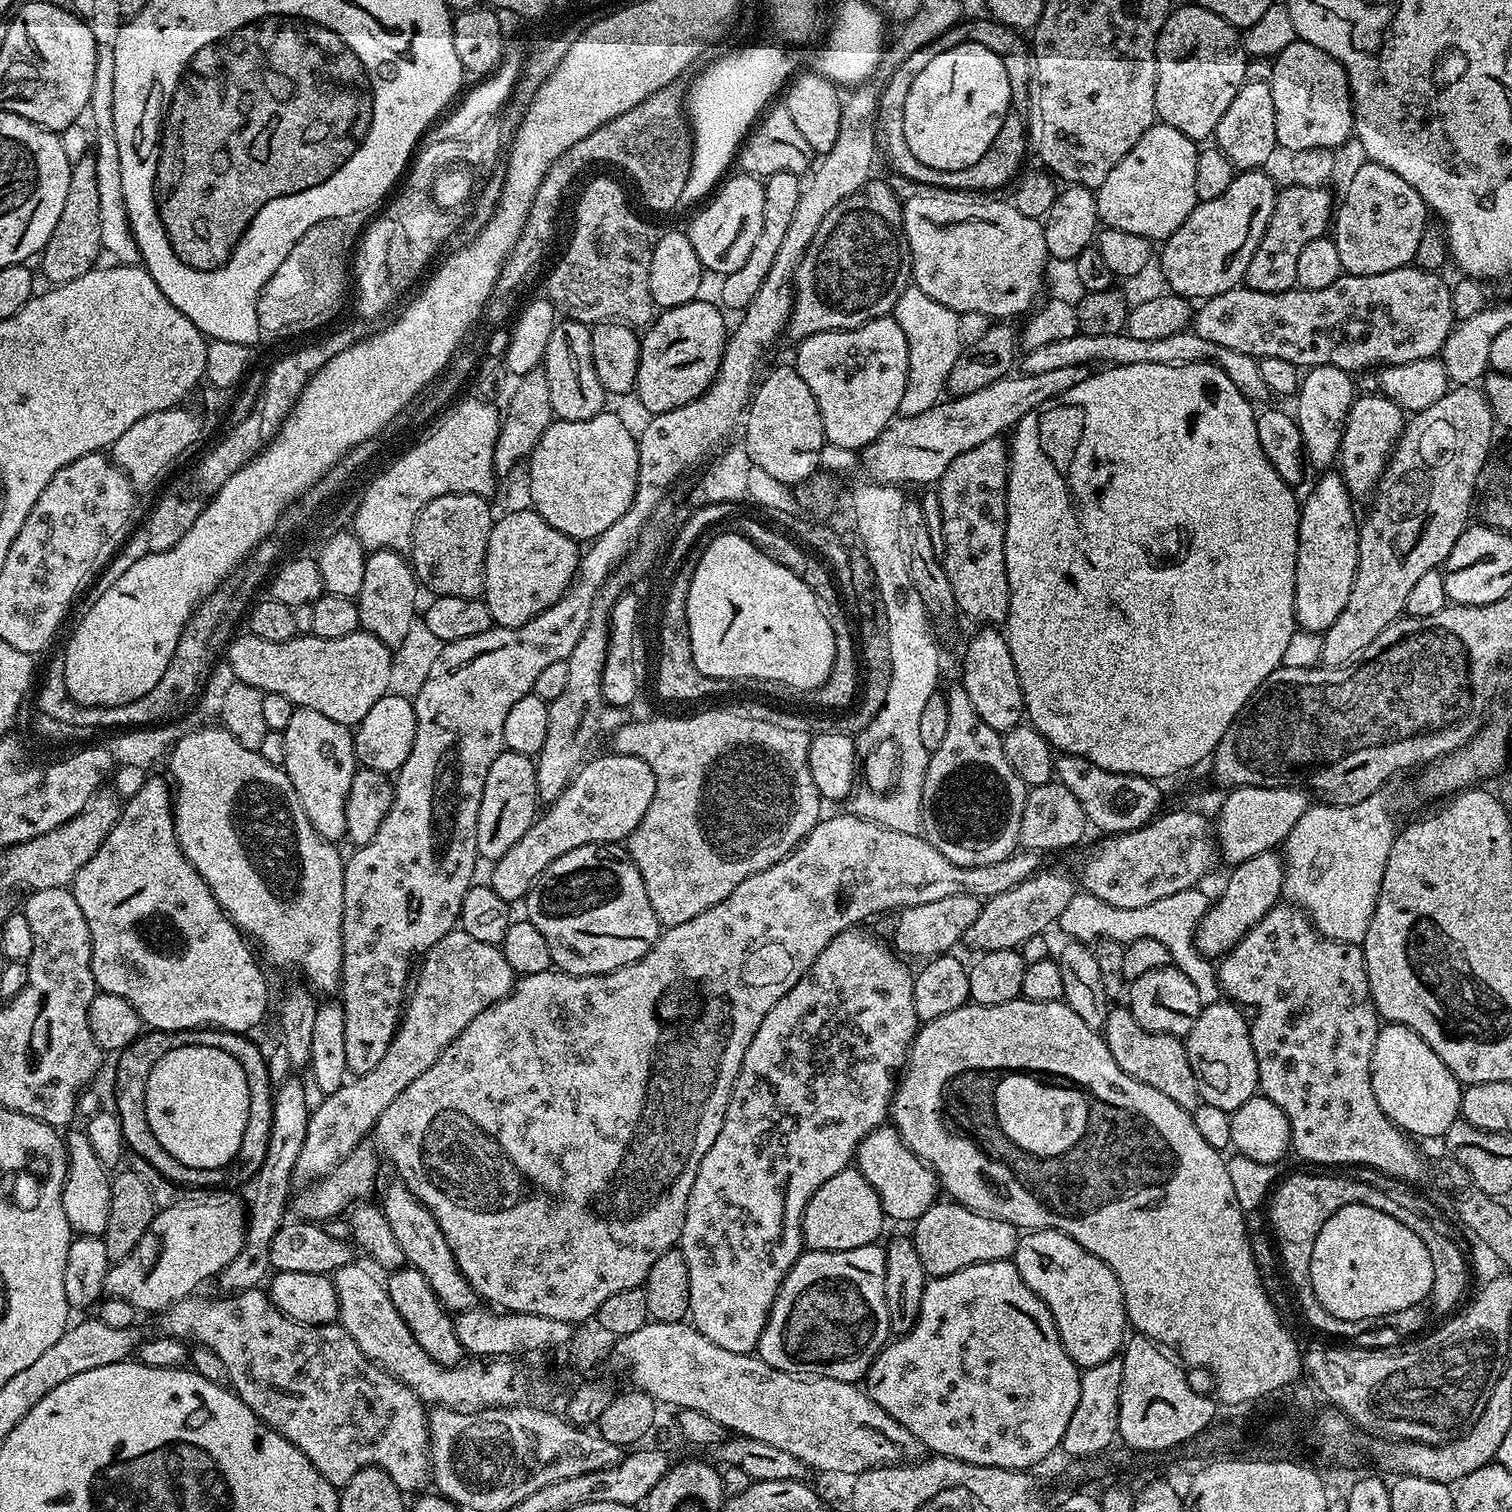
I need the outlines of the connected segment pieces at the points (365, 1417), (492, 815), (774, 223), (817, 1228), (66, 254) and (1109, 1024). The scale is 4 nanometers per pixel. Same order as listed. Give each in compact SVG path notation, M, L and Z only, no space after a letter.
M259 1287L225 1295L222 1298L225 1300L211 1300L208 1296L200 1295L193 1294L182 1298L177 1304L172 1304L159 1313L158 1319L160 1319L161 1326L164 1327L161 1328L163 1335L177 1336L178 1339L185 1342L214 1350L214 1354L218 1354L218 1358L222 1358L223 1364L226 1365L228 1384L234 1389L236 1395L242 1398L242 1402L246 1402L246 1406L250 1406L250 1410L254 1410L254 1414L263 1424L269 1424L275 1432L282 1434L282 1438L298 1446L298 1450L302 1450L302 1454L310 1458L314 1470L318 1470L318 1474L322 1474L326 1482L343 1486L346 1482L350 1482L350 1478L354 1478L354 1474L358 1474L358 1470L373 1467L390 1474L390 1478L394 1478L394 1482L405 1494L420 1494L427 1489L424 1487L429 1487L432 1459L428 1457L428 1412L425 1401L421 1400L418 1394L414 1394L414 1390L410 1390L405 1384L400 1384L391 1374L381 1370L373 1360L367 1360L362 1350L358 1350L358 1342L354 1342L354 1338L350 1338L350 1334L346 1334L346 1330L341 1328L339 1323L299 1324L289 1320L274 1307L267 1291Z
M503 751L494 758L486 770L486 782L482 786L482 806L478 806L478 830L476 854L481 861L494 862L530 830L538 815L538 782L536 761L533 757L517 752Z
M779 172L767 177L763 181L763 186L762 230L758 233L758 239L754 241L754 246L750 250L745 264L738 266L738 270L734 270L729 276L723 277L719 281L721 300L719 300L719 303L725 309L737 308L737 310L743 310L752 301L754 294L758 294L762 282L766 282L766 274L770 274L770 266L774 266L774 257L778 255L778 250L782 247L786 229L790 227L790 221L794 219L794 209L798 207L798 198L802 191L802 180L797 173Z
M849 1166L834 1174L834 1178L822 1182L810 1198L802 1222L804 1247L814 1252L854 1250L858 1246L877 1243L884 1224L886 1217L874 1186L866 1182L859 1168Z
M87 154L72 165L69 189L66 192L65 205L62 206L61 217L54 228L54 233L47 240L40 255L42 272L47 283L51 285L65 284L80 278L97 265L101 249L102 225L99 220L99 189L97 166L93 155Z
M1126 1006L1109 1007L1102 1035L1114 1062L1118 1062L1118 1066L1122 1066L1130 1078L1138 1078L1138 1082L1154 1086L1154 1090L1166 1094L1170 1102L1178 1102L1178 1106L1183 1108L1191 1110L1201 1103L1198 1082L1194 1078L1194 1070L1190 1070L1190 1058L1181 1037L1154 1034L1138 1026L1134 1014Z

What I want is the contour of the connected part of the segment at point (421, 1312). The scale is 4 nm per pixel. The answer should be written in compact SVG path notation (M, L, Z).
M405 1266L397 1268L387 1277L386 1287L390 1294L390 1302L394 1302L394 1310L406 1322L410 1334L414 1334L414 1342L434 1358L443 1368L455 1368L456 1365L465 1363L466 1353L462 1342L458 1342L458 1334L454 1334L452 1316L449 1309L434 1294L428 1279L414 1267Z

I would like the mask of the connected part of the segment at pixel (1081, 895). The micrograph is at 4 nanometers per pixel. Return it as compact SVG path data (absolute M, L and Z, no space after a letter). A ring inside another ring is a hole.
M1188 888L1150 906L1115 908L1102 902L1102 898L1094 898L1088 892L1080 890L1073 896L1070 906L1066 906L1066 910L1060 915L1058 928L1068 935L1065 937L1073 941L1117 940L1119 944L1127 946L1138 938L1154 938L1168 947L1175 968L1182 970L1182 974L1186 974L1190 982L1194 982L1194 990L1198 990L1201 1005L1215 1004L1222 996L1220 979L1216 976L1213 961L1201 956L1196 948L1196 927L1210 903L1210 896L1200 891Z

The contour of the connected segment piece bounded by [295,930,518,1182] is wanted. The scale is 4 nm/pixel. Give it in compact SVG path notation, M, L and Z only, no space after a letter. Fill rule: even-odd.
M462 930L450 931L438 942L434 942L430 951L423 953L423 960L420 977L417 980L415 977L411 985L402 1019L396 1026L396 1033L386 1050L386 1055L378 1061L378 1066L374 1066L374 1070L366 1074L349 1079L341 1088L334 1090L334 1094L325 1096L322 1106L311 1109L306 1142L302 1145L295 1169L295 1175L299 1179L301 1176L304 1182L312 1182L321 1176L327 1176L349 1153L359 1148L367 1137L364 1135L367 1132L369 1135L375 1129L382 1110L386 1110L386 1106L390 1106L390 1102L394 1102L394 1098L398 1098L398 1094L402 1094L402 1090L406 1090L406 1086L410 1086L414 1078L426 1074L426 1070L430 1070L430 1066L434 1066L434 1062L440 1057L442 1049L450 1042L454 1042L454 1038L458 1038L458 1034L462 1034L462 1030L466 1030L466 1026L470 1026L470 1022L474 1022L474 1018L478 1018L482 1010L494 1006L499 1000L509 996L513 984L518 979L516 973L512 971L510 962L506 962L497 945L478 942L478 938L470 938L470 934Z

